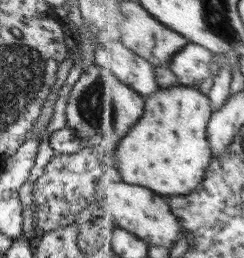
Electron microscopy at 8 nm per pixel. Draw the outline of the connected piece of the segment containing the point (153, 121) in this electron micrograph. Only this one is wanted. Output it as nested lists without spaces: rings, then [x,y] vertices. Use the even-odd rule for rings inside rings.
[[[177,85],[151,94],[144,118],[118,147],[116,169],[122,180],[144,185],[168,198],[196,192],[215,159],[209,135],[214,114],[213,98],[199,86]]]

